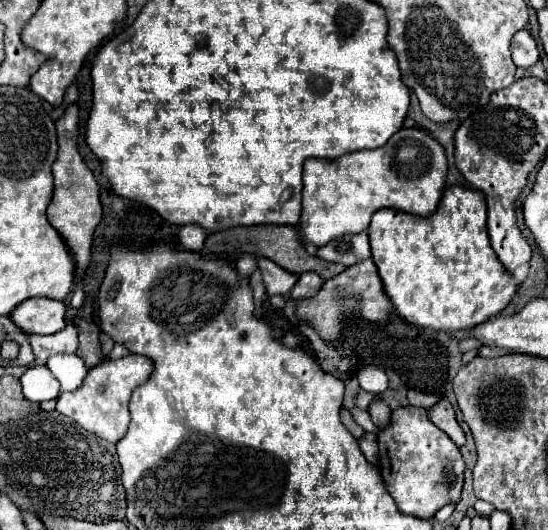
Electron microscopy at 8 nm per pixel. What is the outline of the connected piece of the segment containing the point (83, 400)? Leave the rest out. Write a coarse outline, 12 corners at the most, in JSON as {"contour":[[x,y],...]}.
{"contour":[[138,354],[104,360],[58,396],[58,412],[116,444],[128,400],[152,374]]}

